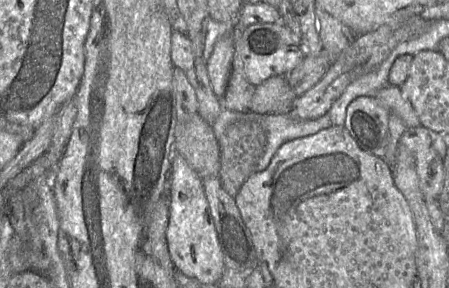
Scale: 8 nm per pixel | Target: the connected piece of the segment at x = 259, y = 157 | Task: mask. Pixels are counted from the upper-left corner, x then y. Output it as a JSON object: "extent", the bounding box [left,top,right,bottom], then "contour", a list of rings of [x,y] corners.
{"extent":[212,98,332,195],"contour":[[[220,98],[220,101],[221,112],[212,126],[220,147],[220,182],[223,189],[229,192],[231,195],[235,195],[235,192],[241,189],[243,184],[253,173],[261,172],[267,169],[274,155],[284,143],[313,135],[322,129],[326,129],[332,126],[332,122],[327,113],[317,119],[303,120],[296,118],[290,113],[259,115],[252,111],[235,112],[226,109],[222,105],[222,98]]]}

